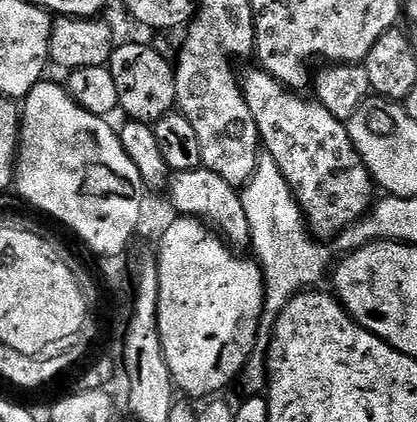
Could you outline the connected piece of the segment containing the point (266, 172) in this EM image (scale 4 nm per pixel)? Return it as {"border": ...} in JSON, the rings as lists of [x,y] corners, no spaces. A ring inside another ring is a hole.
{"border":[[[262,153],[257,158],[255,173],[245,182],[245,186],[240,188],[240,192],[243,213],[247,213],[247,225],[251,225],[251,251],[254,251],[252,254],[256,263],[261,266],[265,278],[265,308],[257,330],[257,344],[253,346],[251,357],[245,362],[239,376],[239,384],[241,383],[242,389],[245,390],[244,394],[250,396],[262,394],[269,382],[269,340],[273,338],[273,327],[277,324],[281,310],[302,291],[320,284],[317,282],[324,275],[326,278],[327,268],[334,259],[330,244],[311,234],[292,189],[287,185],[279,165],[275,165],[268,153]]]}

